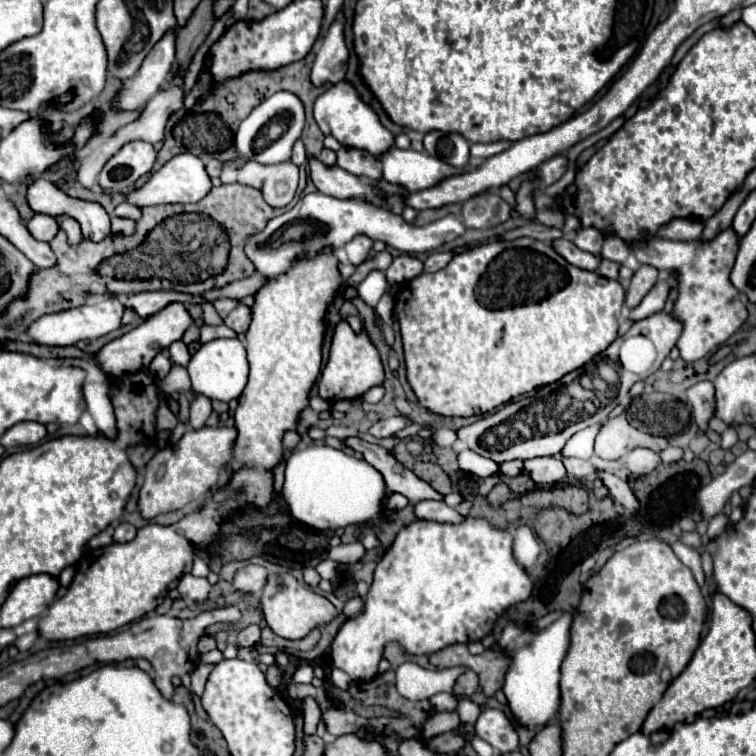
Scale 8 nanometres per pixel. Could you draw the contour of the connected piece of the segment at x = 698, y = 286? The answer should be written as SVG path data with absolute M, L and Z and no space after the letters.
M732 228L720 232L712 242L674 242L666 238L650 238L648 242L630 244L638 262L654 266L658 270L678 272L678 300L674 304L674 314L682 320L684 330L678 338L680 358L694 362L706 358L712 350L724 344L746 320L748 312L740 300L738 290L730 282L730 272L738 252L738 236Z

